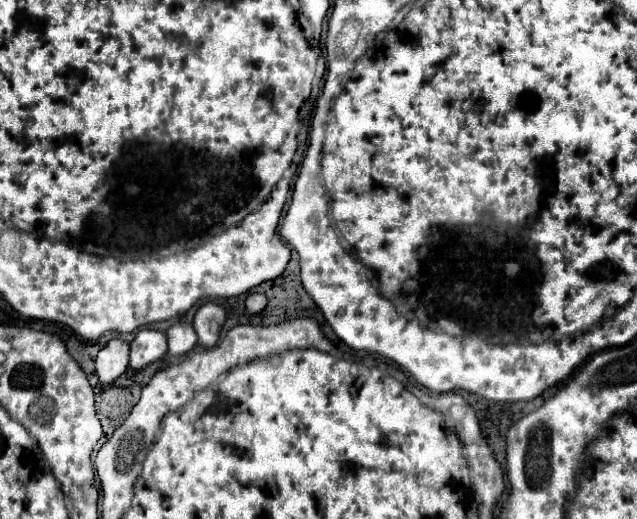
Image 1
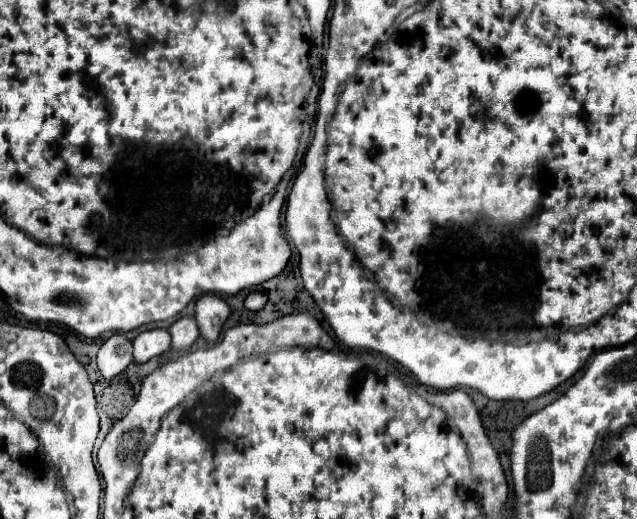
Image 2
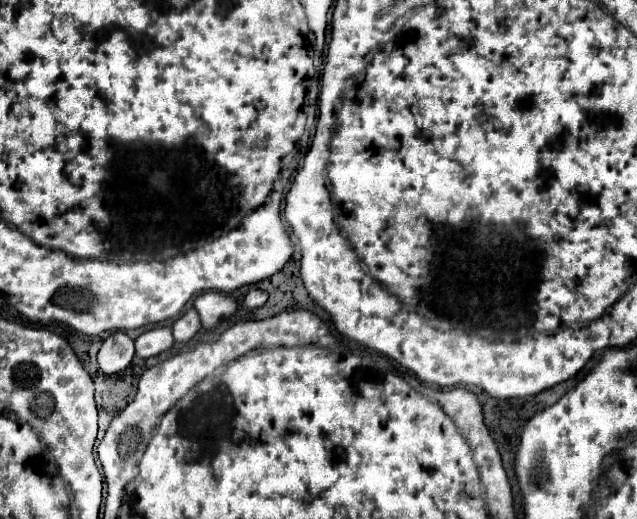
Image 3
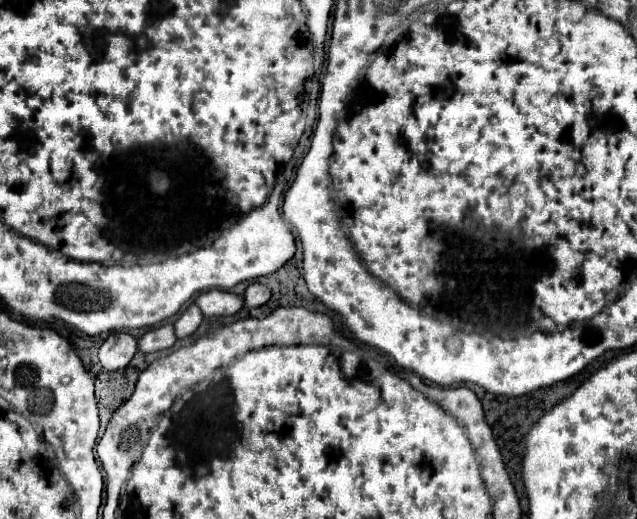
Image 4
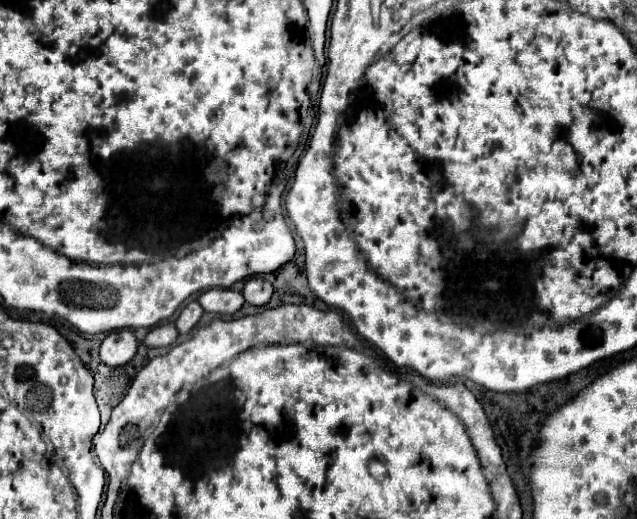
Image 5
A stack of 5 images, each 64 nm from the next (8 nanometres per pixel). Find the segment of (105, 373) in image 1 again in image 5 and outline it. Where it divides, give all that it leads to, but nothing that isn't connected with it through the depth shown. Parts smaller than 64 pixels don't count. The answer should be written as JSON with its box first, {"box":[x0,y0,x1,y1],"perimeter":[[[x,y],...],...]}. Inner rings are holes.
{"box":[100,330,138,368],"perimeter":[[[130,330],[110,332],[100,346],[100,360],[110,368],[118,368],[128,364],[134,358],[136,350],[138,350],[138,340]]]}

